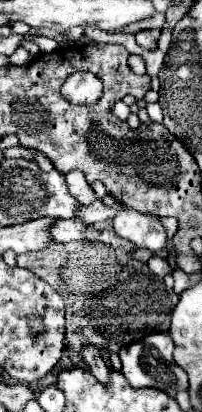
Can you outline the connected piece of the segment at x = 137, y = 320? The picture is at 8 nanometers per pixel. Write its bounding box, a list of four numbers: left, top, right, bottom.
[18,243,178,353]

